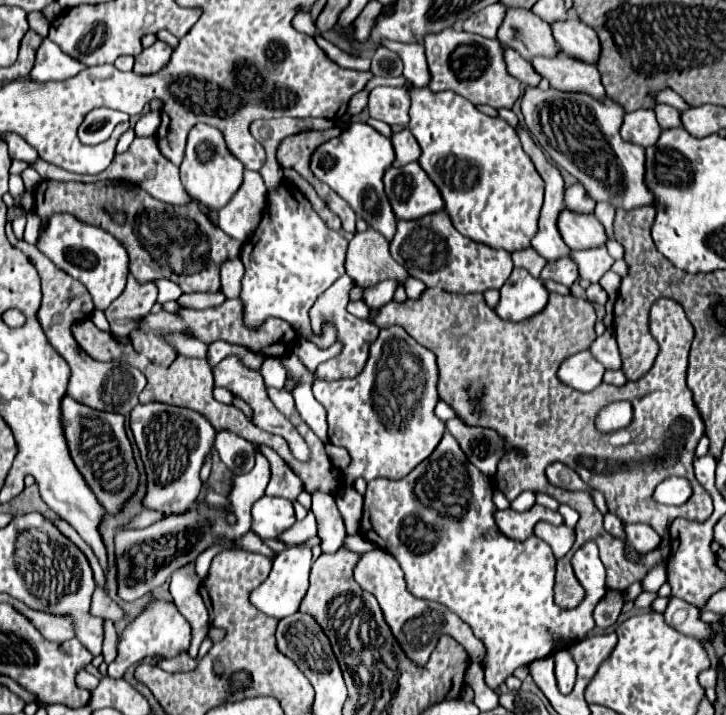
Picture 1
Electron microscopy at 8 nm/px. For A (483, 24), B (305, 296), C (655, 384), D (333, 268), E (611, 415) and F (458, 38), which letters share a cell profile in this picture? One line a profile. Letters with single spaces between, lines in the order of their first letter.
A
B D
C
E
F

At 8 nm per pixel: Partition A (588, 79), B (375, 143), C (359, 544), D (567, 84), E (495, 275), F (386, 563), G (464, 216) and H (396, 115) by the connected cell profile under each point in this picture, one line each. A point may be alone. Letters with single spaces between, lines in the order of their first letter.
A D
B
C
E
F
G
H

